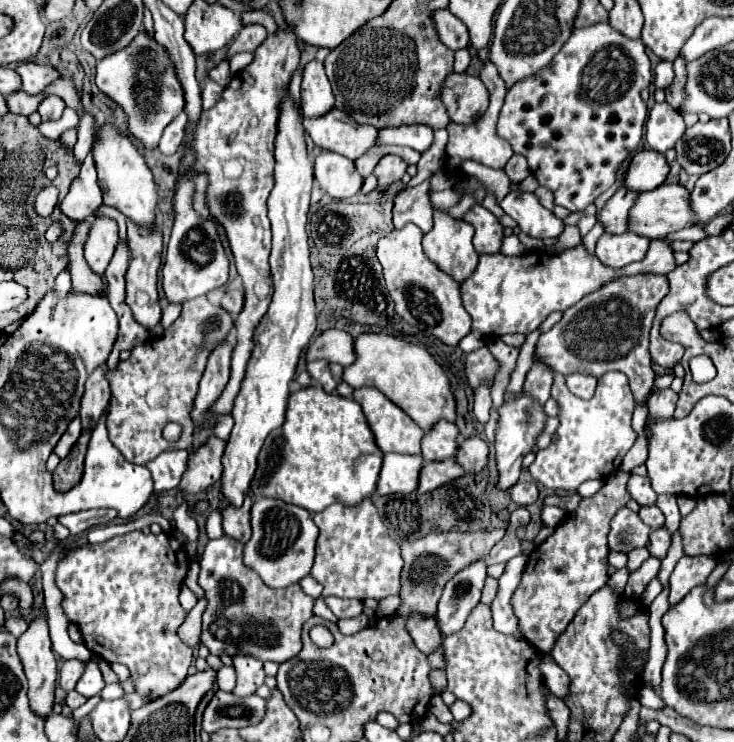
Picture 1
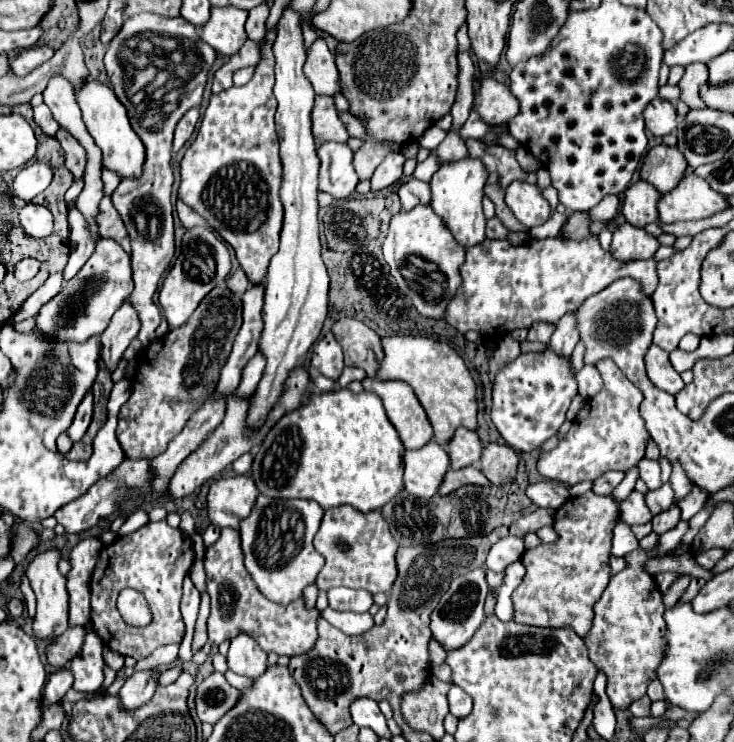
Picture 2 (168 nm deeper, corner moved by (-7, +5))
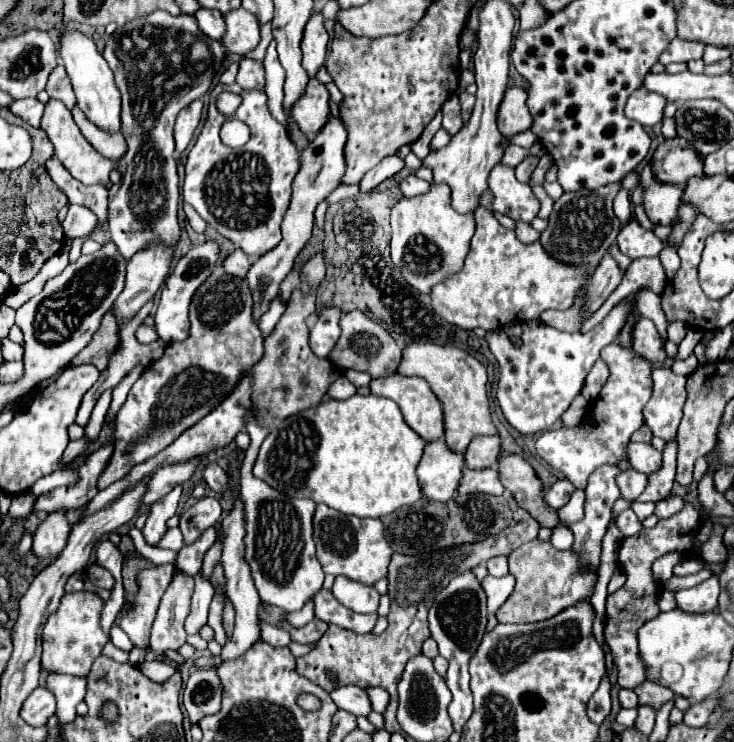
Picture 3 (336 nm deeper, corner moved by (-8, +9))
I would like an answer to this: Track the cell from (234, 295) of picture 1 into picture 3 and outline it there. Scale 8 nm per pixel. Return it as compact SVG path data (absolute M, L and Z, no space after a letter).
M234 250L226 260L224 260L224 272L236 278L246 278L248 270L250 270L250 258L242 252L242 250Z

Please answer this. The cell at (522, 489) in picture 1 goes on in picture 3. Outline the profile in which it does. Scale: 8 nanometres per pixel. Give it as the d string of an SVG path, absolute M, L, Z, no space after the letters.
M556 480L544 494L544 502L548 506L552 506L554 510L560 510L568 500L570 500L570 494L574 492L576 488L568 482L568 480Z

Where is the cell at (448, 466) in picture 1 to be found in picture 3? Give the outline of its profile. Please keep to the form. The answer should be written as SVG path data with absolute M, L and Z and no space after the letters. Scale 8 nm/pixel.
M464 468L464 474L462 474L462 480L460 480L456 494L472 494L472 492L500 496L504 492L504 488L498 480L498 472L494 468L484 468L484 470Z

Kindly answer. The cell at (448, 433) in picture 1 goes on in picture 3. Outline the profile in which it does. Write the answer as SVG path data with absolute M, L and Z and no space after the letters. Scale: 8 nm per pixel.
M474 436L464 452L464 458L468 468L480 470L480 468L494 466L498 460L498 454L500 454L498 436Z

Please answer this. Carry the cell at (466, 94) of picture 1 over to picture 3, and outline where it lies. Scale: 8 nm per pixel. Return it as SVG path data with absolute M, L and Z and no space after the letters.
M510 86L500 102L500 110L496 116L496 124L498 130L504 136L516 134L516 132L524 132L530 128L532 124L532 116L528 114L528 106L526 106L526 92L522 88Z

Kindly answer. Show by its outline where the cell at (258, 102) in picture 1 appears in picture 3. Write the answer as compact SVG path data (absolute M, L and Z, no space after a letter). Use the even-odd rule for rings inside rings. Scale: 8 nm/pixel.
M216 84L210 92L208 118L202 132L188 152L186 176L182 184L182 198L190 204L218 234L228 238L236 248L244 250L252 260L270 252L282 238L280 222L292 198L292 180L300 170L300 156L292 146L286 128L276 122L268 110L268 96L264 88L244 90L238 84ZM220 92L234 92L242 96L240 108L226 118L216 108ZM228 120L242 120L250 128L250 140L242 148L230 148L220 140L220 128Z

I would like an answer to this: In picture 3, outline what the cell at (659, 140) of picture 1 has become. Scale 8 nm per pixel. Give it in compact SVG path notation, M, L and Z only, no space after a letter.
M646 88L636 90L626 104L626 112L630 118L638 120L642 126L656 126L664 120L666 98L662 94L650 92Z

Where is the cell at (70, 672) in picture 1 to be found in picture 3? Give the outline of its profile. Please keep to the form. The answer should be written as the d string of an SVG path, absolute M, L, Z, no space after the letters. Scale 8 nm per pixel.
M36 688L24 702L20 716L30 726L44 726L48 718L56 712L56 698L48 688Z

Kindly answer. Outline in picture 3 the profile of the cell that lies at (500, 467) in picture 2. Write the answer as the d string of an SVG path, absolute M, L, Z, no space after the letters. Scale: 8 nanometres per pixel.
M500 454L496 470L500 474L502 486L514 494L518 506L536 518L540 526L556 528L560 524L558 512L542 500L542 482L522 456Z

